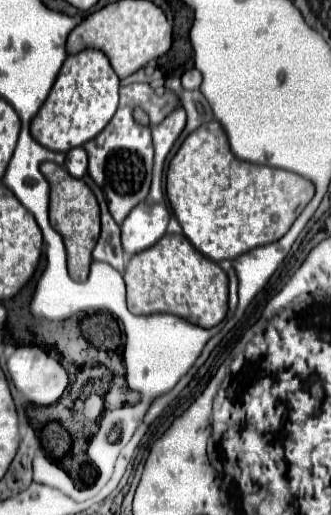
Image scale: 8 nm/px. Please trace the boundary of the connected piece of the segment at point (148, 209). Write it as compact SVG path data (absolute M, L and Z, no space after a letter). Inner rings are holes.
M149 193L121 225L121 243L127 255L135 255L151 245L155 245L167 229L169 211L163 201L163 193Z

